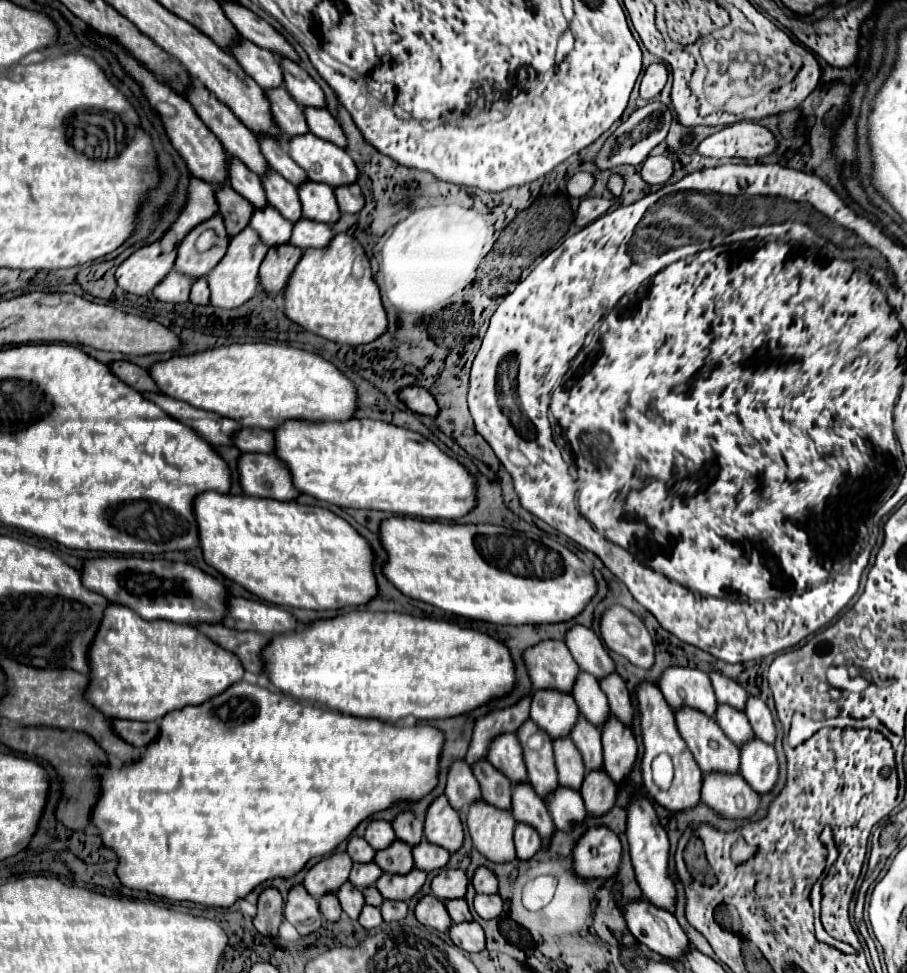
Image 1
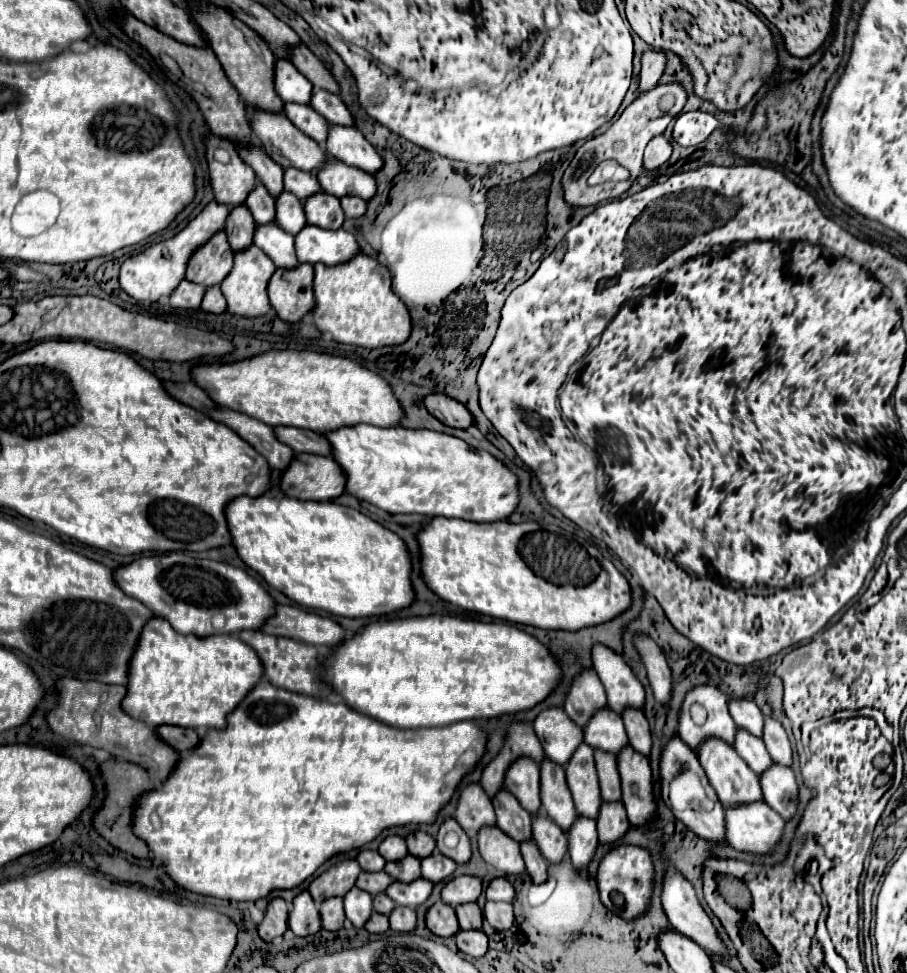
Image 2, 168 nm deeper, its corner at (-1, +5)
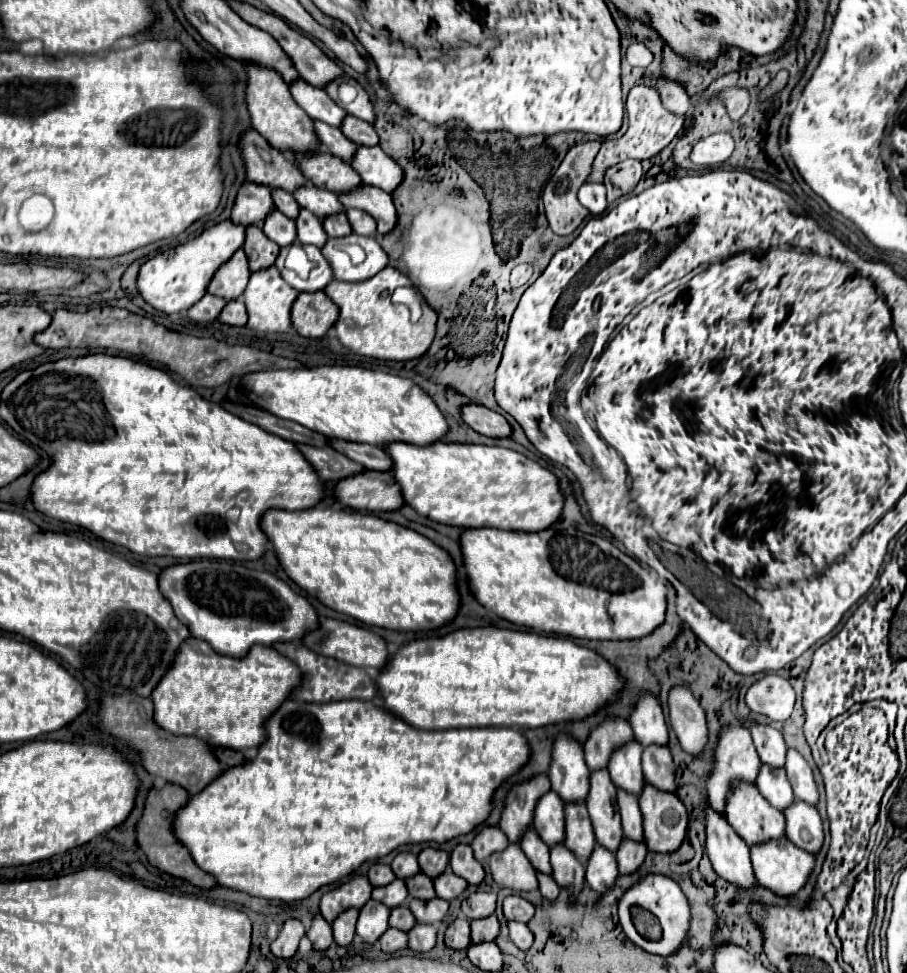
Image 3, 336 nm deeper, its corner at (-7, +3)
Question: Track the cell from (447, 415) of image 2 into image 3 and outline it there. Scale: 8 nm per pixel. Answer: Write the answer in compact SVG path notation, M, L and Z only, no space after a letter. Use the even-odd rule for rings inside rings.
M476 403L462 405L460 407L460 417L462 417L462 421L470 429L474 429L480 435L488 435L488 437L508 437L512 433L508 421L502 415L490 411L486 407L482 407L482 405L476 405Z

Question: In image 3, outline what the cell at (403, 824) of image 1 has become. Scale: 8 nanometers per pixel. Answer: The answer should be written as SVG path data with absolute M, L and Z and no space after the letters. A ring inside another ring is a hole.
M426 847L418 855L418 863L420 863L420 871L434 879L436 875L440 875L442 871L448 869L448 853L442 849Z

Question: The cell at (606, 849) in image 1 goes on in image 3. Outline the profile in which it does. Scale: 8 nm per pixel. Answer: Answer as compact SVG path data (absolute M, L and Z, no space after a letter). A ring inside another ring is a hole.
M648 873L648 875L642 875L618 901L618 917L620 917L620 925L624 929L624 933L628 935L630 941L634 941L638 947L642 947L644 951L648 953L656 953L656 955L670 955L674 953L682 941L686 939L686 931L688 931L688 921L690 921L690 909L688 909L688 899L684 897L684 893L680 891L678 883L674 879L670 879L668 875L662 875L662 873ZM634 905L640 905L644 909L648 909L650 913L654 913L660 921L660 927L662 927L662 937L658 941L650 941L650 939L644 939L632 919L630 919L630 907Z

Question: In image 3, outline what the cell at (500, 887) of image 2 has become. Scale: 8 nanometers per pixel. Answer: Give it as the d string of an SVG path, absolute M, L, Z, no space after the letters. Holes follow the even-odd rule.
M508 895L502 903L502 911L504 911L506 919L528 923L534 915L534 905L520 895Z

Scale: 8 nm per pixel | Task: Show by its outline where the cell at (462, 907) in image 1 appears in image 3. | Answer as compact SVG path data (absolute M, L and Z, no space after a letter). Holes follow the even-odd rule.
M490 915L486 919L474 919L470 921L470 929L472 929L472 943L482 943L482 941L494 941L498 931L500 931L500 923L496 919L496 915Z

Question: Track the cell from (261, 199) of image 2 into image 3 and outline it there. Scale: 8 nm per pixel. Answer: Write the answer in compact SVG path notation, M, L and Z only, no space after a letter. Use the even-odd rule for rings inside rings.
M274 209L274 215L266 215L262 231L280 247L288 247L296 239L296 223L292 219L286 219L286 215L282 215L278 209Z

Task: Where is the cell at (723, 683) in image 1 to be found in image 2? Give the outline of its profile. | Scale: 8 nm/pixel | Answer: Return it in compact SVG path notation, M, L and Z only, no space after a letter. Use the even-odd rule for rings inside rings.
M732 699L732 701L728 701L728 709L730 709L732 719L736 721L736 725L746 729L750 735L762 739L764 715L762 715L762 711L758 709L758 705L754 701Z

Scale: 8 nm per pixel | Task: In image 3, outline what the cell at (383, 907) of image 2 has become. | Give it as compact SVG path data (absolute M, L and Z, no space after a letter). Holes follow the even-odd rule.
M402 905L402 907L394 907L390 911L390 927L396 927L400 931L410 931L414 927L416 919L414 915L410 913L408 905Z

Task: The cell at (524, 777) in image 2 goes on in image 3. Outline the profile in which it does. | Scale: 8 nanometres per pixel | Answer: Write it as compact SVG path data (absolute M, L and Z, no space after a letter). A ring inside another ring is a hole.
M550 789L548 795L542 795L534 809L534 829L544 839L546 845L556 845L564 841L564 811L562 799Z

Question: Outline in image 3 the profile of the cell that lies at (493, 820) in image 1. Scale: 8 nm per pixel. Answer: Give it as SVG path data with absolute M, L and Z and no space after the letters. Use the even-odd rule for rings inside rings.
M510 843L506 851L490 855L490 871L496 883L512 887L516 891L534 891L538 887L536 871L516 843Z

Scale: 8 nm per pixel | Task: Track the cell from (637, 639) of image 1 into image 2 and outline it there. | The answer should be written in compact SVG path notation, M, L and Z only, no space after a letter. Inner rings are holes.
M646 635L636 637L636 647L648 669L648 681L654 691L654 699L662 705L668 705L672 699L672 673L670 673L670 667L666 663L662 651Z

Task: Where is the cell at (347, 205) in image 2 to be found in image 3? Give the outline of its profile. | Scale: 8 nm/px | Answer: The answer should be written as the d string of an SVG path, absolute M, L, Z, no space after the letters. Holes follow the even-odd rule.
M346 209L352 231L358 235L372 235L376 231L376 221L362 209Z

